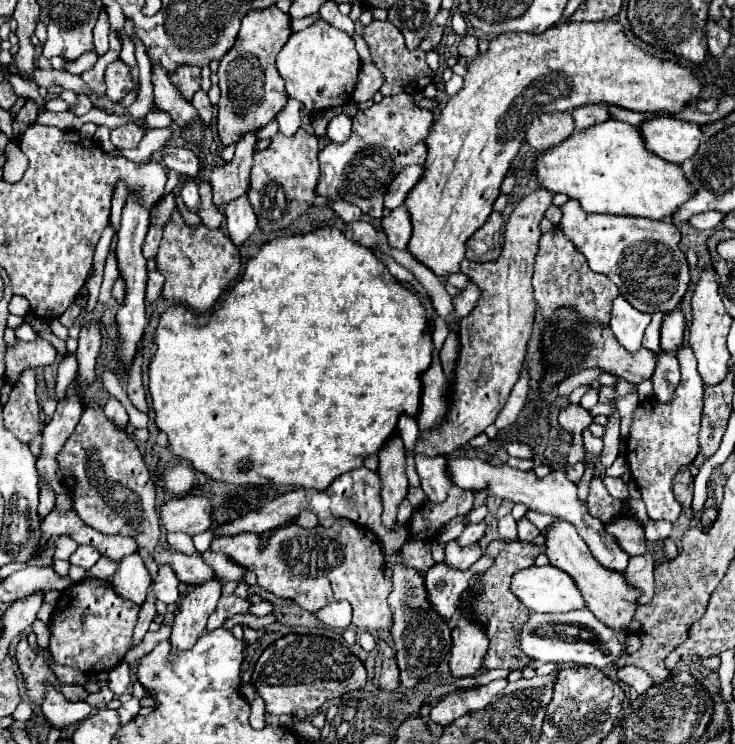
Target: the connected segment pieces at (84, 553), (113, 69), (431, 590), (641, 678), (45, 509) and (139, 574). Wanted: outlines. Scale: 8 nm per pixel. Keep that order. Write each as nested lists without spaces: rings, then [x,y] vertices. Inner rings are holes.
[[[79,545],[77,551],[69,557],[69,561],[71,561],[71,565],[79,565],[79,567],[83,567],[83,569],[87,571],[87,569],[91,569],[91,567],[97,563],[99,557],[101,557],[101,555],[99,555],[99,551],[97,551],[95,547]]]
[[[121,59],[107,65],[105,85],[107,85],[107,97],[113,101],[121,101],[127,93],[137,89],[137,83],[131,75],[131,67],[125,65]]]
[[[481,557],[475,565],[471,565],[471,569],[465,569],[465,571],[447,567],[445,563],[433,565],[429,569],[429,573],[425,573],[425,577],[423,577],[431,607],[439,615],[443,615],[445,621],[449,621],[453,617],[453,613],[457,611],[461,597],[469,587],[471,577],[475,577],[483,569],[489,569],[491,565],[493,565],[491,557]]]
[[[621,667],[621,669],[617,671],[617,679],[619,679],[621,683],[627,683],[627,685],[629,685],[631,689],[635,689],[637,693],[645,693],[645,691],[653,685],[651,677],[647,677],[645,671],[635,669],[635,667]]]
[[[45,485],[41,489],[43,491],[41,491],[41,497],[39,497],[39,515],[41,515],[41,519],[45,519],[49,515],[49,511],[55,507],[55,495]]]
[[[137,553],[121,559],[111,579],[111,587],[117,591],[117,595],[133,601],[135,605],[143,605],[149,585],[151,585],[151,573],[147,571],[143,559]]]

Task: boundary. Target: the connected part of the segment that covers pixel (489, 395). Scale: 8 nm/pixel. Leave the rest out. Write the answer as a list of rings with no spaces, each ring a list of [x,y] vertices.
[[[537,189],[519,201],[505,223],[505,241],[499,259],[489,263],[475,263],[469,259],[461,261],[461,273],[465,273],[469,281],[479,287],[481,295],[475,309],[461,319],[459,355],[455,361],[453,379],[447,389],[447,417],[439,427],[425,431],[417,439],[413,449],[415,455],[445,457],[453,453],[457,447],[463,447],[469,439],[483,433],[507,403],[507,397],[521,375],[523,359],[527,355],[527,341],[531,339],[531,329],[537,313],[531,277],[541,237],[539,221],[551,205],[551,199],[551,191]]]

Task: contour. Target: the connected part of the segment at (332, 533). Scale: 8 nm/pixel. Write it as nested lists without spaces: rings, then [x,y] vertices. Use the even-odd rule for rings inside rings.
[[[347,519],[333,523],[331,527],[299,527],[287,525],[277,529],[267,545],[243,555],[243,535],[217,537],[211,541],[211,551],[221,549],[237,561],[241,567],[249,567],[257,575],[257,585],[281,599],[295,601],[305,611],[319,611],[321,607],[347,599],[353,607],[353,625],[367,631],[389,631],[393,615],[387,607],[387,595],[391,593],[391,579],[385,575],[383,549],[369,529],[357,527]]]

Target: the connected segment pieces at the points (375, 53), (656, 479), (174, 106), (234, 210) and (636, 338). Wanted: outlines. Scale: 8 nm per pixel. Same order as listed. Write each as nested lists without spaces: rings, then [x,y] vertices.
[[[371,21],[369,25],[363,27],[363,39],[369,45],[369,53],[371,53],[371,61],[373,65],[383,73],[385,83],[381,85],[379,93],[383,97],[387,95],[395,95],[395,93],[409,93],[415,95],[419,91],[423,91],[431,81],[433,81],[433,71],[429,69],[429,65],[425,63],[425,53],[421,49],[413,49],[409,51],[405,47],[405,39],[401,35],[401,31],[389,23],[389,21]]]
[[[681,345],[677,351],[677,361],[681,367],[681,381],[675,387],[675,397],[669,403],[661,403],[653,397],[639,403],[633,413],[633,423],[627,447],[627,463],[633,481],[637,483],[643,501],[647,505],[647,515],[651,519],[665,519],[675,523],[681,515],[681,505],[673,495],[673,475],[689,465],[699,453],[699,429],[701,429],[701,411],[703,411],[703,383],[697,371],[697,361],[689,345]]]
[[[151,63],[151,83],[155,93],[155,105],[171,115],[173,123],[185,127],[193,117],[197,117],[195,107],[177,91],[169,75],[159,63]]]
[[[241,195],[227,203],[225,207],[225,221],[229,237],[235,245],[241,245],[249,239],[249,235],[257,229],[257,217],[253,213],[253,207],[247,199],[247,195]]]
[[[621,295],[617,299],[613,299],[609,327],[625,349],[629,349],[629,351],[641,349],[643,331],[649,323],[651,323],[651,315],[645,315],[645,313],[637,311],[635,307],[629,307],[629,303]]]

